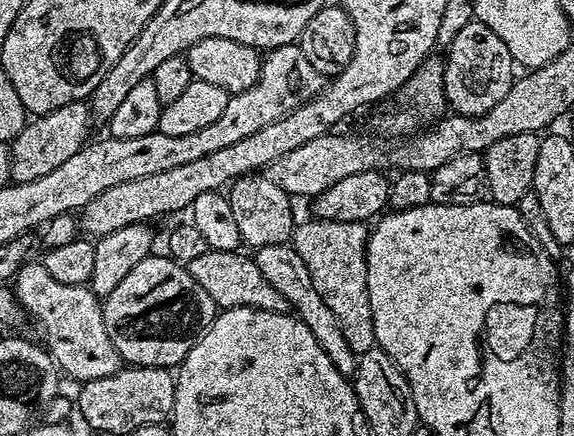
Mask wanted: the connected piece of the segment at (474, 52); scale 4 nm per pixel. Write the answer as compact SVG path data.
M469 22L455 33L450 52L444 55L444 87L453 114L480 116L488 113L509 93L516 80L516 64L512 53L508 53L508 45L504 45L488 25Z

